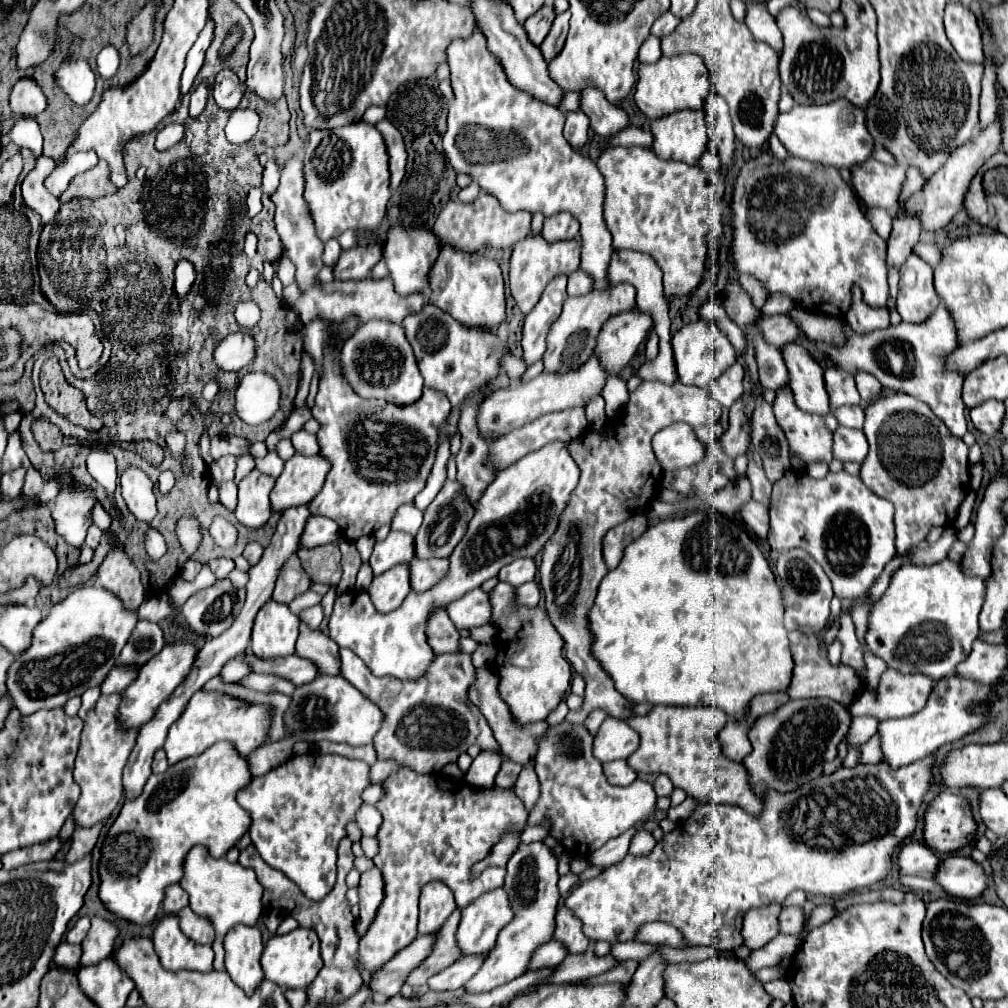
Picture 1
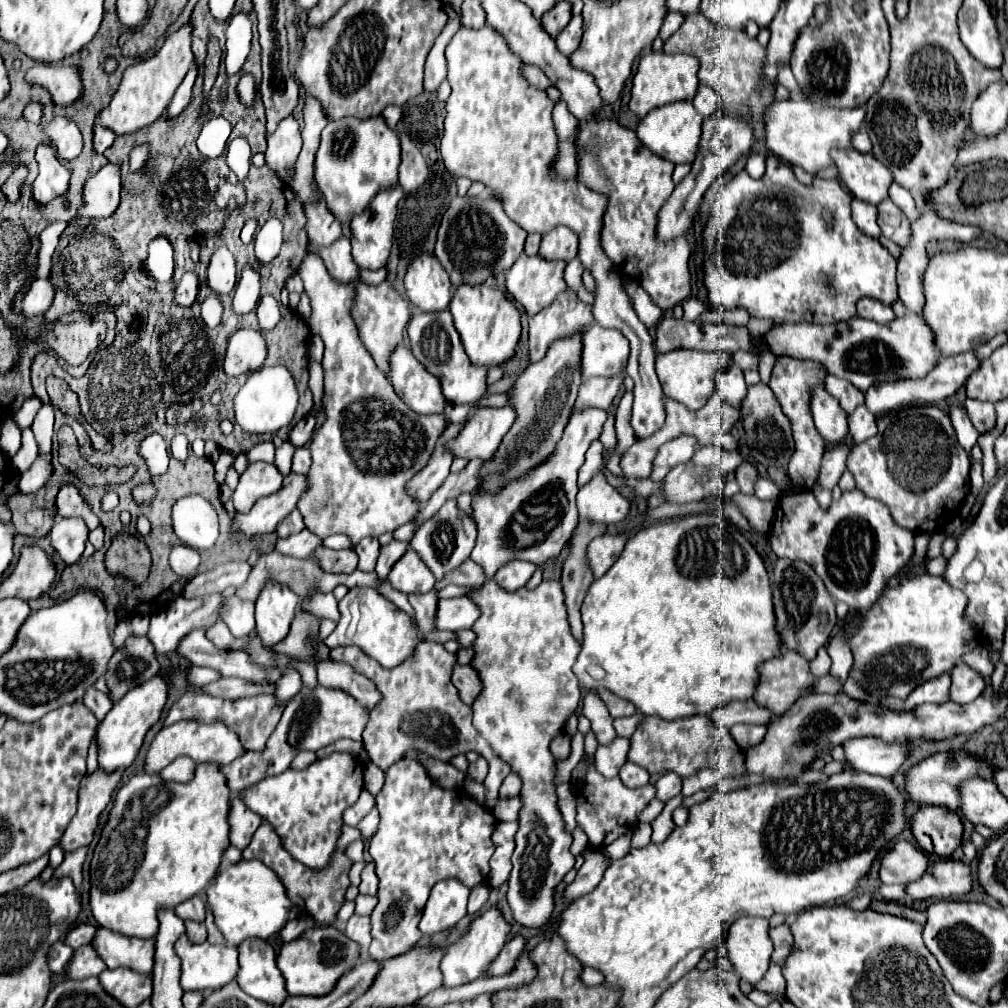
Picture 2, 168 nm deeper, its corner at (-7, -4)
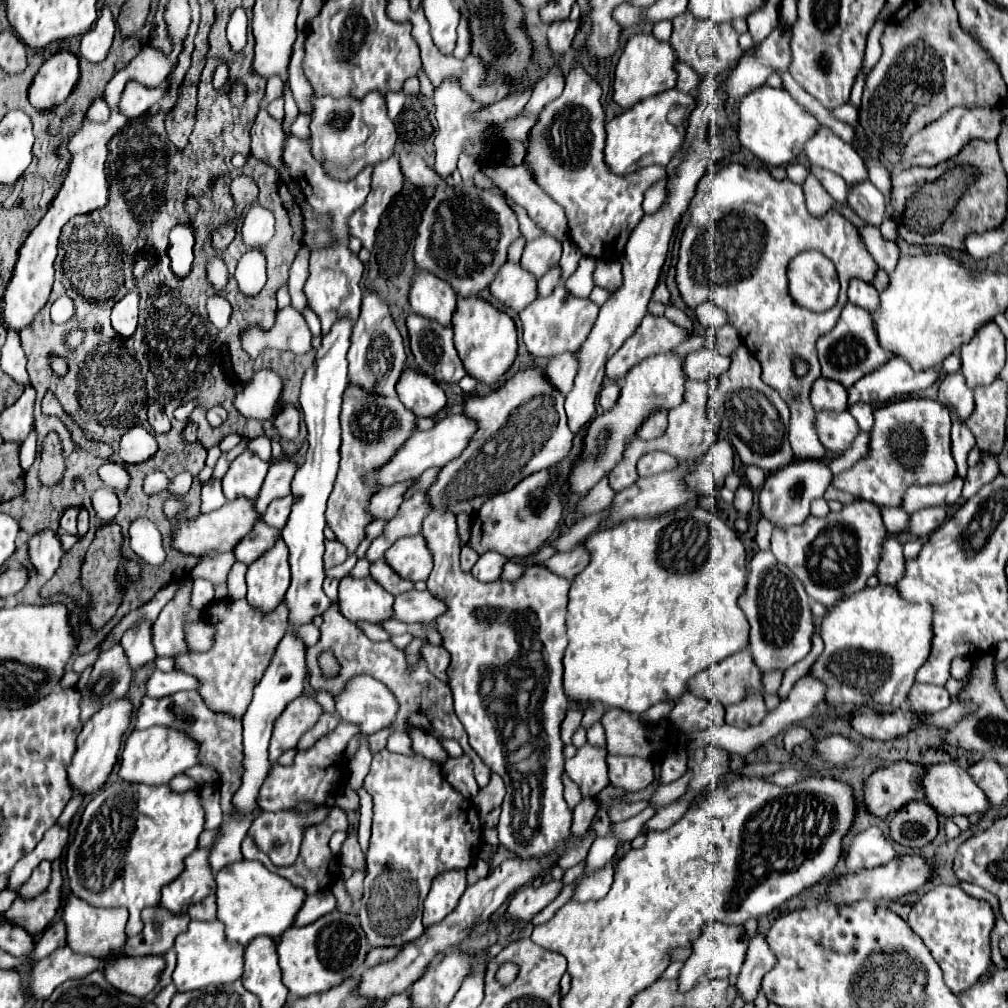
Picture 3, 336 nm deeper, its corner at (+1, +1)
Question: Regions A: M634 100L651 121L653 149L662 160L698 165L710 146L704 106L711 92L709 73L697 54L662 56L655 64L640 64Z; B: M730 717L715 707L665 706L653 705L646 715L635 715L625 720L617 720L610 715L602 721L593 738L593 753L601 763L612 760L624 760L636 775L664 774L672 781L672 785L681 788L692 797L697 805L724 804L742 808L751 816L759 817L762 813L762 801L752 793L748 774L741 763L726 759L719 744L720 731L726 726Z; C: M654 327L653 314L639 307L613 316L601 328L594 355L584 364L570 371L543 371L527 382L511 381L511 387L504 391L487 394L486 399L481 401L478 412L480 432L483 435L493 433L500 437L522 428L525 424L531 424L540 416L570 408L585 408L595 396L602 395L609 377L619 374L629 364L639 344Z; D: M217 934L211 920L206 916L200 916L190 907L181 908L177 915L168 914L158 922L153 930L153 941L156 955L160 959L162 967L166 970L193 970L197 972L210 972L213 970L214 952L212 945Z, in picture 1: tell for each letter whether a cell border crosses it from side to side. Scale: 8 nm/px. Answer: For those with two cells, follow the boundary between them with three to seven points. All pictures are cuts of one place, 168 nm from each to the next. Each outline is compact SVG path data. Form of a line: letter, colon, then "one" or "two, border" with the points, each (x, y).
A: two, border (703, 109), (680, 109), (651, 121)
B: two, border (624, 721), (639, 736), (639, 745), (627, 759)
C: two, border (594, 355), (603, 365), (612, 375)
D: two, border (177, 915), (179, 927), (191, 939), (197, 943), (210, 946)

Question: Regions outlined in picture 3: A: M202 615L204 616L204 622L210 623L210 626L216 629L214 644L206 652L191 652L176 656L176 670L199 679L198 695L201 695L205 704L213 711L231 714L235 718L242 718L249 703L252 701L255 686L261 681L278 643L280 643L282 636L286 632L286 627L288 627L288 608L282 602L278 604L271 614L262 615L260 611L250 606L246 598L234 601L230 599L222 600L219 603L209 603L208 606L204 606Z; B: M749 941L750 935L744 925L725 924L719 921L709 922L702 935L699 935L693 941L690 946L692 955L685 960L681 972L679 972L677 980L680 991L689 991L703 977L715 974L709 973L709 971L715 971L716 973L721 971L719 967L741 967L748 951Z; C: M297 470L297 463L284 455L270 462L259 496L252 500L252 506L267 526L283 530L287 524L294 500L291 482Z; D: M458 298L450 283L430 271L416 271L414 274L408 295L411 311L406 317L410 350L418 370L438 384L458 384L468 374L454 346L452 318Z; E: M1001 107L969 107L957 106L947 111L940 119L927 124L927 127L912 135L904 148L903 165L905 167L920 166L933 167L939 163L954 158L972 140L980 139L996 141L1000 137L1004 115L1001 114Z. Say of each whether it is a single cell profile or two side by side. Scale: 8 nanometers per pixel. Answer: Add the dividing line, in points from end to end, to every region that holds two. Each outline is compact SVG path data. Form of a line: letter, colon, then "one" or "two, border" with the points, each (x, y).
A: one
B: one
C: two, border (290, 494), (275, 498), (266, 507), (261, 517)
D: two, border (411, 311), (437, 321), (441, 325), (451, 326)
E: one

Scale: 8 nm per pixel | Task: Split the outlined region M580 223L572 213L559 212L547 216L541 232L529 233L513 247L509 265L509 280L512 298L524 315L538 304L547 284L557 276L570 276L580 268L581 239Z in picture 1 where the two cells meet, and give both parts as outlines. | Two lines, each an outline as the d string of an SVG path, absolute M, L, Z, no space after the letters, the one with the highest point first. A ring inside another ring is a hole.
M559 212L547 216L543 222L541 234L548 242L579 239L580 223L572 213Z
M541 232L529 233L513 247L509 265L509 280L512 298L524 315L538 304L547 284L557 276L570 276L580 268L581 239L548 242Z

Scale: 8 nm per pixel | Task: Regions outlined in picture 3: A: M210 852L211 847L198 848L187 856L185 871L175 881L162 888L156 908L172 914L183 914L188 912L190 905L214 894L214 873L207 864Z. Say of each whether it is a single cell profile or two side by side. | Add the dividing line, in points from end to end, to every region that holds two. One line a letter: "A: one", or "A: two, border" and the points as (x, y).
A: one

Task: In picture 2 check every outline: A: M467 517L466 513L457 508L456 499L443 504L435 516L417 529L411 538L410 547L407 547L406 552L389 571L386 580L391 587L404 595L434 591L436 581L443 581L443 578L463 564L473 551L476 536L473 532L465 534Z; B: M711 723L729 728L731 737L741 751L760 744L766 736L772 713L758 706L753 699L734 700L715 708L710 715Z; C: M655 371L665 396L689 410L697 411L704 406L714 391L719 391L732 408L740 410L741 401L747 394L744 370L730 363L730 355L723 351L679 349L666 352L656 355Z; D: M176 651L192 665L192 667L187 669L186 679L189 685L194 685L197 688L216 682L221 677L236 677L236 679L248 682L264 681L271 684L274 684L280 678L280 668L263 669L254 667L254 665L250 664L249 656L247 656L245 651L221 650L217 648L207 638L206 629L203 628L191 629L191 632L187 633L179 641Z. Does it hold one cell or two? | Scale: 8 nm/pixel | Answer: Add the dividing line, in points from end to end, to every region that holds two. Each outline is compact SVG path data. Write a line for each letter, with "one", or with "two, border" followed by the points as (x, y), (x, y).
A: two, border (410, 547), (416, 552), (436, 580)
B: two, border (767, 724), (740, 722), (730, 729)
C: two, border (730, 363), (714, 375), (714, 390)
D: two, border (192, 665), (211, 667), (222, 676)

